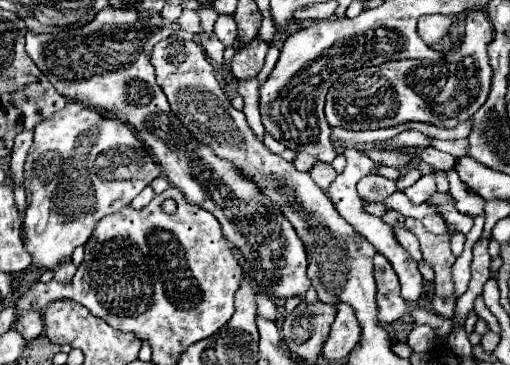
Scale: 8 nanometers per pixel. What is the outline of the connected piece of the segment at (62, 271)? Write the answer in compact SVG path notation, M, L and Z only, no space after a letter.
M64 259L64 261L60 261L58 267L54 269L54 277L56 277L58 281L66 281L66 283L72 281L74 273L76 273L76 265L72 263L72 259Z

